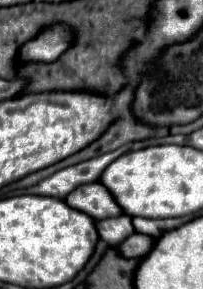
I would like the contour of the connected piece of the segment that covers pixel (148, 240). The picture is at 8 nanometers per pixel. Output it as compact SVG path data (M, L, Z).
M131 234L121 246L119 246L119 252L125 256L125 258L143 258L151 252L155 240L147 234Z

